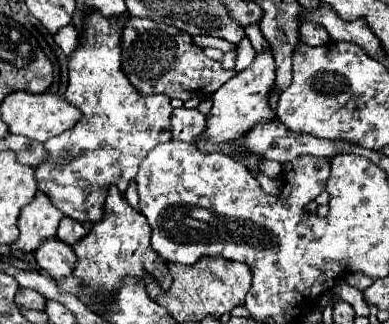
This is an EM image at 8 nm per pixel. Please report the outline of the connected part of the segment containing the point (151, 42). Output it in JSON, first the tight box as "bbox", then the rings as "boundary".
{"bbox":[120,17,236,101],"boundary":[[[128,17],[126,25],[122,27],[120,45],[122,71],[142,95],[162,93],[170,99],[176,97],[182,101],[192,97],[204,99],[236,75],[234,69],[226,71],[222,69],[220,61],[208,59],[202,53],[202,49],[192,43],[192,37],[174,25],[164,25],[140,17]]]}

